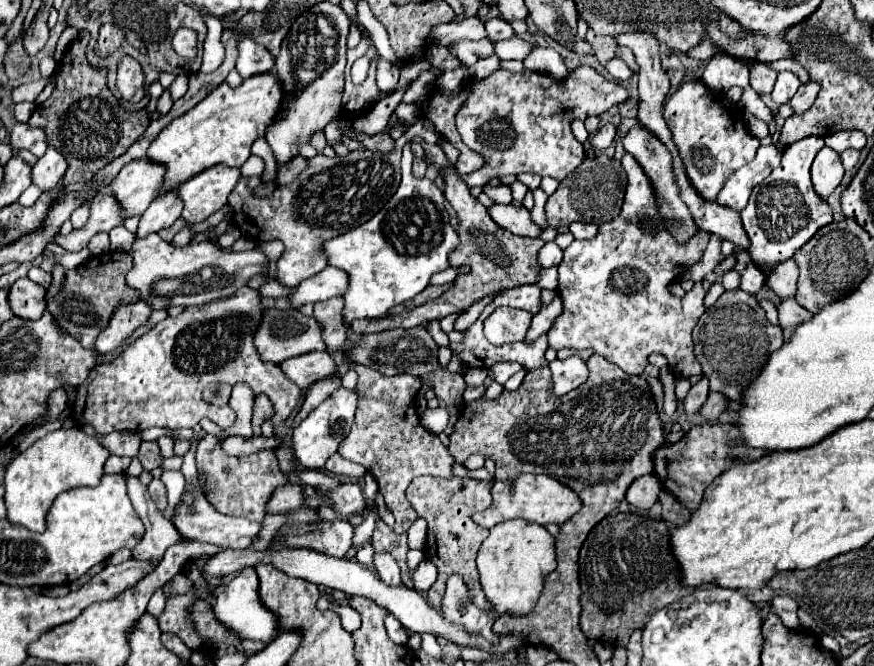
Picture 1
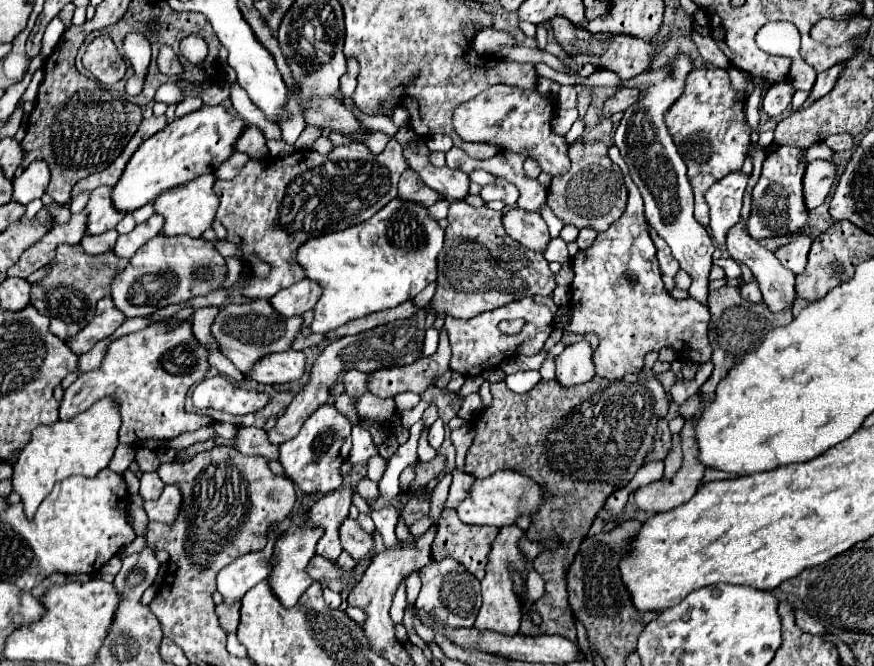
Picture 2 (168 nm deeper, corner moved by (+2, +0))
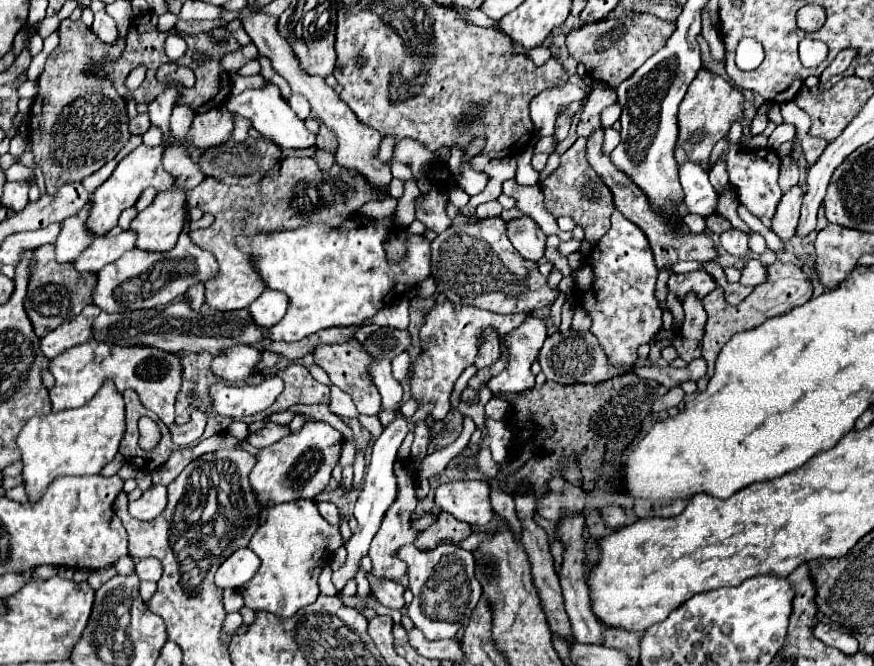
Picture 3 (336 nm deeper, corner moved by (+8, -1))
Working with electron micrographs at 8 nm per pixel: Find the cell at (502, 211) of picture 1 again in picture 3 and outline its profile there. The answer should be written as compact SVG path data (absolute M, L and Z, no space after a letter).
M528 216L508 220L508 238L512 246L526 258L526 260L540 260L544 256L544 244L546 244L546 234L542 228Z

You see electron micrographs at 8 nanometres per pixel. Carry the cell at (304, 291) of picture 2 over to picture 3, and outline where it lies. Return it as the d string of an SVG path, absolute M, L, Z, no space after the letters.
M266 290L254 304L250 304L250 316L256 324L262 324L262 328L272 328L282 320L282 316L288 312L290 298L284 292L278 290Z

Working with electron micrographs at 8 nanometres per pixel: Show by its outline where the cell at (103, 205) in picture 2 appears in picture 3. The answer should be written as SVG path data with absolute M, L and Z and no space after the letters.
M88 202L78 214L62 222L62 232L54 242L58 262L74 262L82 254L82 250L96 240L96 236L86 228L90 206L92 204Z

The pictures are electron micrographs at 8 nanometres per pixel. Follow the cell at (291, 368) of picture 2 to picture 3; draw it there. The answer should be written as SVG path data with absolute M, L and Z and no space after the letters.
M252 346L230 348L226 356L212 360L212 372L228 382L246 382L258 374L258 362L262 360L262 350Z

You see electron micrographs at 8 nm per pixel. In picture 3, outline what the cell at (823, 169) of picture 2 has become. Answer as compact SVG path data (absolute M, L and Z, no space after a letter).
M800 184L790 188L782 196L782 200L778 204L778 212L772 220L772 230L780 236L780 240L788 240L794 236L796 226L798 226L798 218L800 218L802 198L804 198L804 190Z

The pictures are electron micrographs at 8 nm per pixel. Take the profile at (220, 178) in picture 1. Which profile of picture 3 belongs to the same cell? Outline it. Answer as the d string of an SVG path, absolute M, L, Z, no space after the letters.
M172 186L170 190L158 192L154 202L142 212L138 212L138 216L130 224L130 228L138 234L138 242L136 242L138 248L152 250L152 252L166 252L174 248L178 236L184 230L184 222L186 222L186 194L188 194L186 188Z

